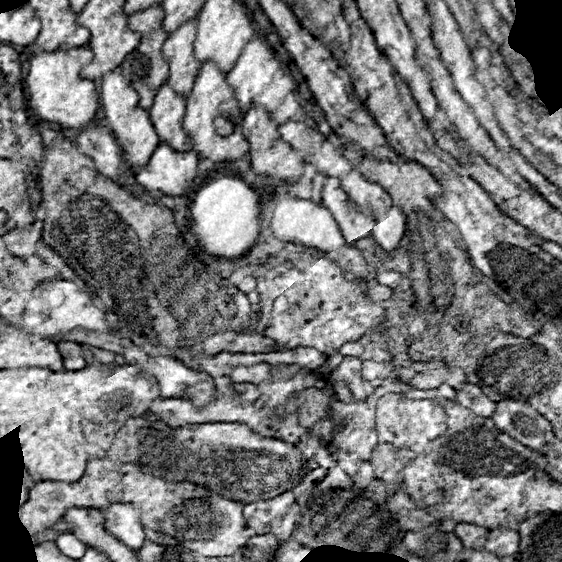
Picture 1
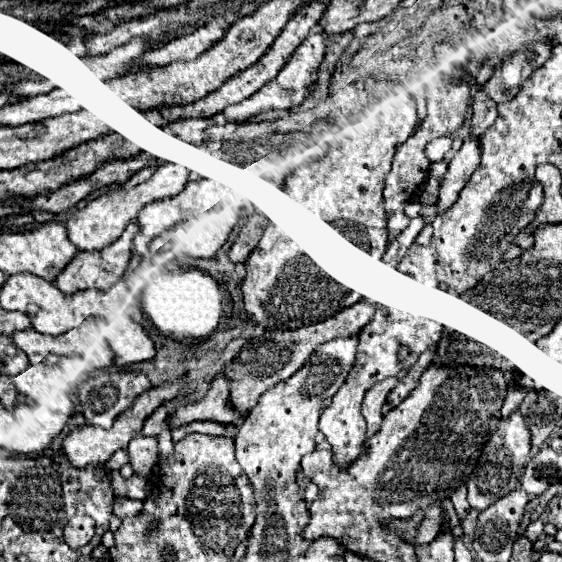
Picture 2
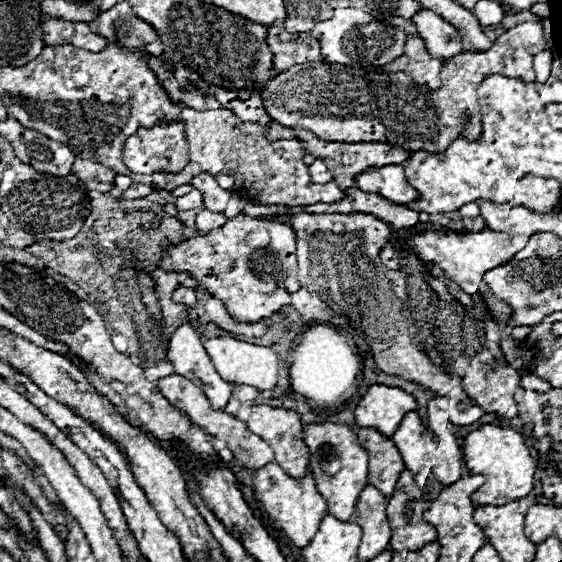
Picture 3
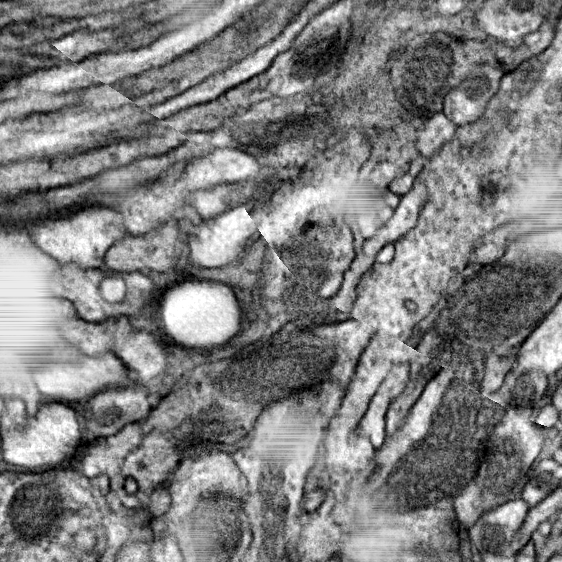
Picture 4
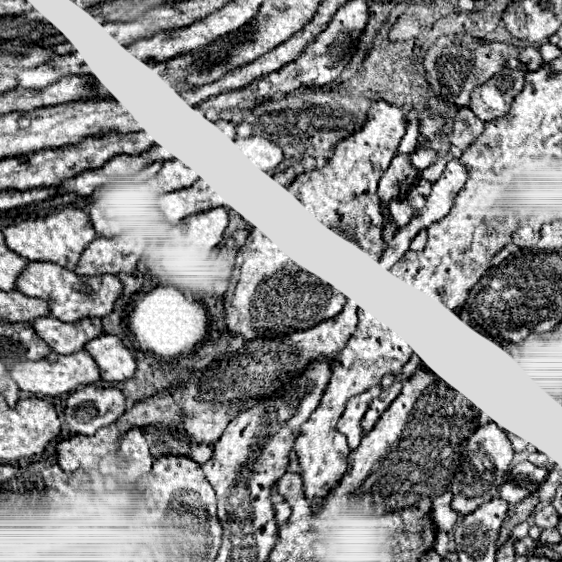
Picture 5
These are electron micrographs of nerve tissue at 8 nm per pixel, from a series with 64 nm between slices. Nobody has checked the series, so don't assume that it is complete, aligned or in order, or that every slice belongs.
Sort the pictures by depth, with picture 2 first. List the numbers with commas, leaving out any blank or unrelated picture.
2, 5, 4, 3, 1

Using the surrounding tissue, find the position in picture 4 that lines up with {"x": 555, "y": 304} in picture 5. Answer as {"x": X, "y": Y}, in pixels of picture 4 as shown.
{"x": 518, "y": 322}

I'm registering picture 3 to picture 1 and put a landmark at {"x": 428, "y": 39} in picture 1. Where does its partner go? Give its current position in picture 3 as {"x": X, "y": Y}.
{"x": 128, "y": 548}

